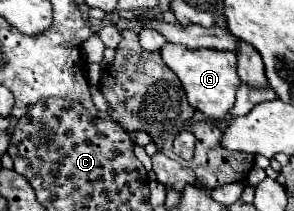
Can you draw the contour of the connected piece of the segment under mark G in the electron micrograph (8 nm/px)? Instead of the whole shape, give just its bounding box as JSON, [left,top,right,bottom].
[161,43,239,119]

